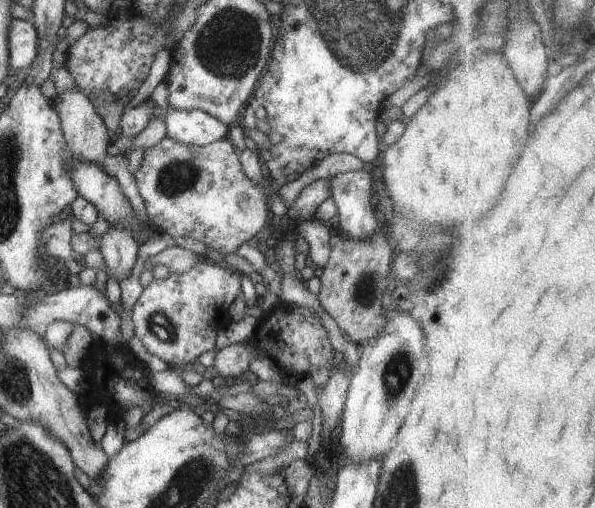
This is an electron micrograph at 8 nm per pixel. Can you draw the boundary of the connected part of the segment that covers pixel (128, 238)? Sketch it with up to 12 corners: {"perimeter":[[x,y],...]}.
{"perimeter":[[110,223],[99,250],[108,275],[131,275],[140,248],[131,229]]}

